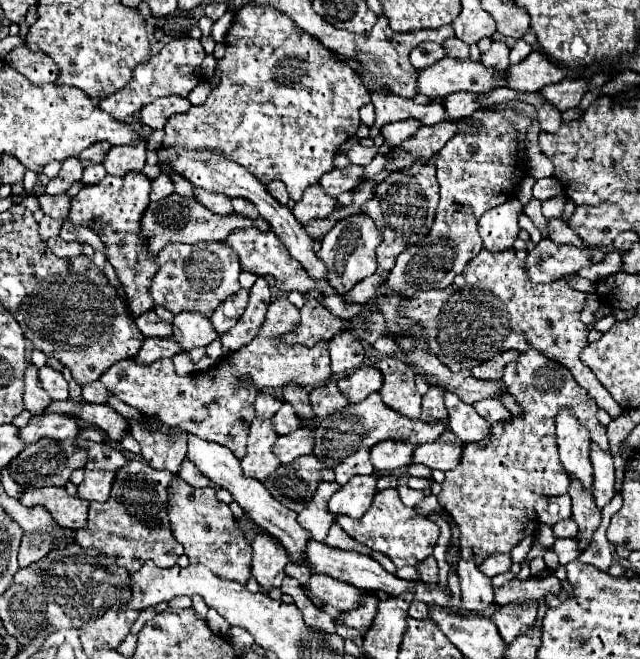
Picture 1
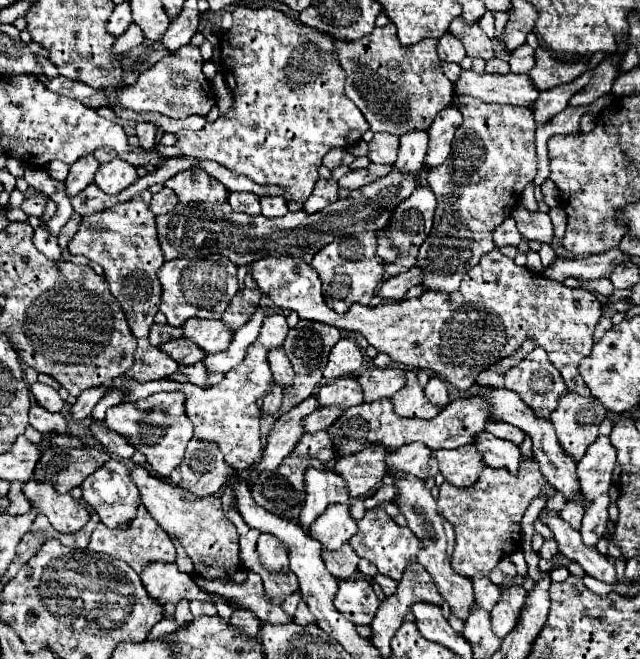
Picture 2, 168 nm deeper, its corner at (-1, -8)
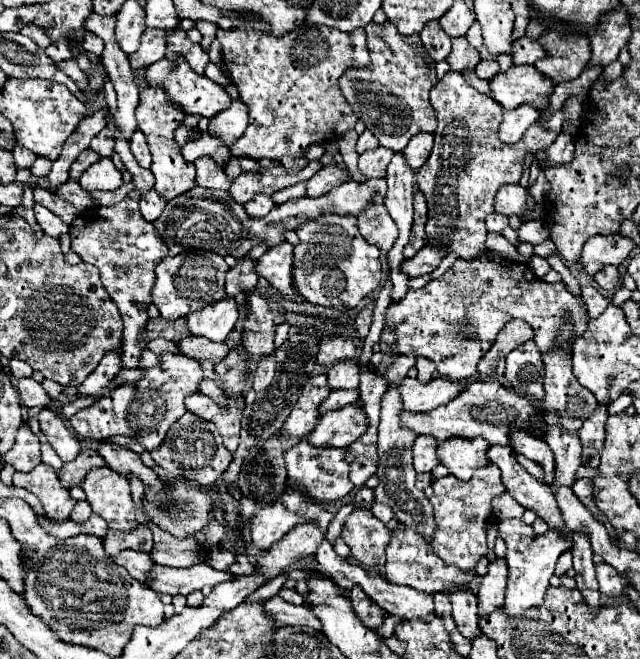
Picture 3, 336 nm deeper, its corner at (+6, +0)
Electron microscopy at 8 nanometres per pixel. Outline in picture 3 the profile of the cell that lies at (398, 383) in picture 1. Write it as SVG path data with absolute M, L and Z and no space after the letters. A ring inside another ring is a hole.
M405 377L399 383L403 409L407 409L407 411L431 411L437 405L443 405L451 397L459 395L461 389L463 389L461 383L455 383L455 381L449 381L443 377L437 377L427 385L423 385L411 377Z

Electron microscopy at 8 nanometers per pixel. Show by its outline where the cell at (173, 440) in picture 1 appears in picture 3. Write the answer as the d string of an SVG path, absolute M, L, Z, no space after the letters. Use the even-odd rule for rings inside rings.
M163 353L161 365L145 371L143 379L137 383L127 383L123 389L115 389L115 393L101 397L99 403L77 411L69 421L77 435L105 441L111 435L127 435L139 441L147 451L155 451L167 437L167 431L175 421L179 421L187 409L183 399L195 391L199 391L199 381L203 379L201 361L183 357L179 353Z

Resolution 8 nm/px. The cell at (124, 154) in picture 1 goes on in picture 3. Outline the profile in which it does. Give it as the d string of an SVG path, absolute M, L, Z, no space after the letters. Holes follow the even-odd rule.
M101 157L81 175L79 183L87 191L115 191L123 185L123 177L109 157Z

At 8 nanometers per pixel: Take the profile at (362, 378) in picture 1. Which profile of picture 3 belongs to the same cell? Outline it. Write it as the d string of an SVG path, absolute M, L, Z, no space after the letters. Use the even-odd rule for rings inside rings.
M415 353L400 354L400 359L385 371L385 373L377 373L375 369L369 369L371 373L375 375L383 375L383 379L389 383L389 385L397 385L411 367L415 365Z

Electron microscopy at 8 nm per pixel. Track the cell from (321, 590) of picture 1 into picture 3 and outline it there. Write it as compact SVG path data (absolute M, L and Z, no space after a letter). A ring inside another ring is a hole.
M359 585L347 589L347 593L349 593L355 615L359 617L359 621L363 621L365 627L375 629L383 623L383 609L379 609L379 605L375 605Z

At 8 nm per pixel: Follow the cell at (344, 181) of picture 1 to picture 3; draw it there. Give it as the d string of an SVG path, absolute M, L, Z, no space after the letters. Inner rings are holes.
M379 147L375 151L367 151L359 155L359 171L365 177L385 177L385 169L393 157L393 151L387 147Z

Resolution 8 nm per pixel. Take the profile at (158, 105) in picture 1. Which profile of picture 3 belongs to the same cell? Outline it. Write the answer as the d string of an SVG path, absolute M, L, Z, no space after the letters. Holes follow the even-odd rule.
M139 129L131 137L131 153L135 155L135 159L137 159L137 163L141 167L149 169L149 165L151 165L151 153L149 153L149 145L147 145L147 141L145 141L145 137L143 137L143 133Z

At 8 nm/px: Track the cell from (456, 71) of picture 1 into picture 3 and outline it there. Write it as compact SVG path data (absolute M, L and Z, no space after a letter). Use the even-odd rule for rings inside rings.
M513 65L505 73L497 73L489 79L489 95L503 105L503 109L515 109L519 105L539 105L543 111L549 103L555 83L543 77L533 65Z

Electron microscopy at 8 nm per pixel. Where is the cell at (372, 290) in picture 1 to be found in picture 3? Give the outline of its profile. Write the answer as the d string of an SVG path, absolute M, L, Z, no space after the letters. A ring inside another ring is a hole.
M423 247L413 259L405 259L401 265L401 273L405 273L407 277L419 277L425 273L433 273L437 269L437 265L441 263L443 253L435 253L433 249Z

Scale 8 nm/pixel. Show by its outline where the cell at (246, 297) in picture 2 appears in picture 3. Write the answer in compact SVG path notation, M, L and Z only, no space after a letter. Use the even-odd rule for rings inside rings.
M243 259L239 261L233 269L227 271L227 281L225 281L225 293L227 297L235 299L239 307L245 307L247 303L247 293L251 293L257 285L259 275L255 273L253 261Z

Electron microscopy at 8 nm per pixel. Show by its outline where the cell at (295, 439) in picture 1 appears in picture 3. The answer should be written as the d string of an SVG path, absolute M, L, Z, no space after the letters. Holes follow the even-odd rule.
M347 405L337 411L329 411L319 417L315 429L307 433L307 439L313 447L347 447L349 441L355 441L365 431L365 411Z

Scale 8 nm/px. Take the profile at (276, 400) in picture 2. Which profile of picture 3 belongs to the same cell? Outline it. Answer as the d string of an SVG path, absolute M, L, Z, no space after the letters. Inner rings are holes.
M275 355L271 357L263 357L259 363L257 363L257 369L255 369L255 377L253 377L253 389L259 393L263 389L267 389L273 381L273 373L275 373Z

